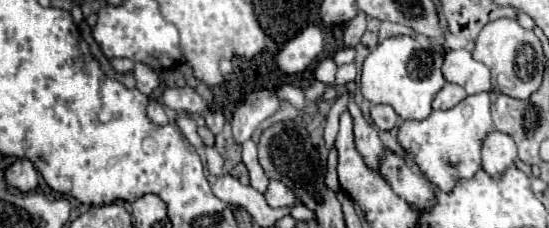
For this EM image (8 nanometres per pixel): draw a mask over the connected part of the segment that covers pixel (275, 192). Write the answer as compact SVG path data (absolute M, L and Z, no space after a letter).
M271 180L269 188L265 192L267 204L271 208L281 208L281 206L291 206L296 201L295 194L291 192L291 188L287 188L285 184L279 184L279 180Z

